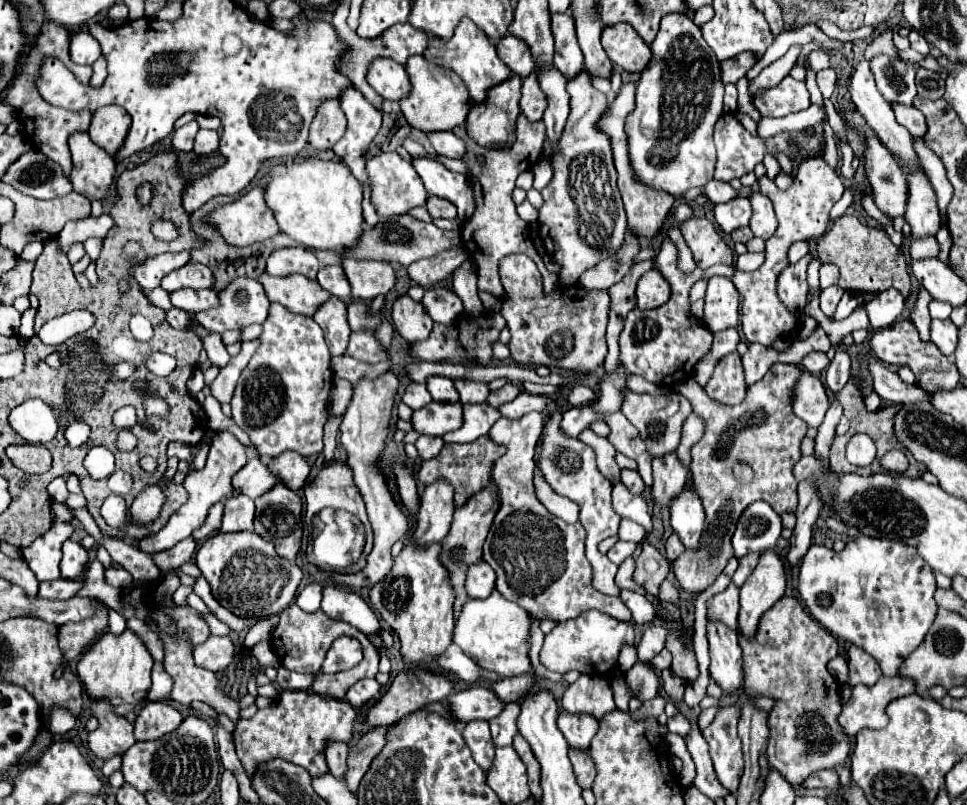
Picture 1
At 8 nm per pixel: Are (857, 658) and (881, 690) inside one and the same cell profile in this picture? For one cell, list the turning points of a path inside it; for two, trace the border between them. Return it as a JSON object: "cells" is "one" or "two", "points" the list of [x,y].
{"cells":"two","points":[[853,689],[855,688],[855,686],[861,684],[872,686],[874,683],[876,683],[876,681],[878,681],[878,679],[883,674]]}

